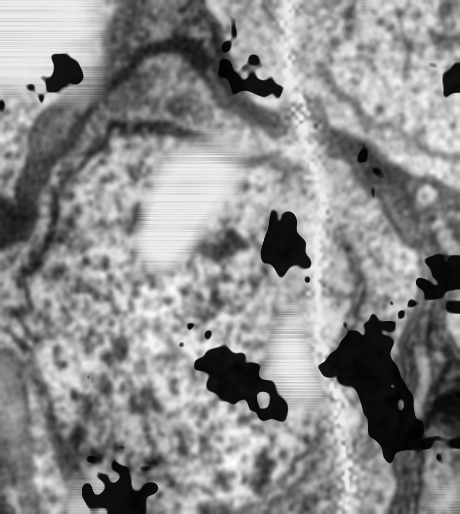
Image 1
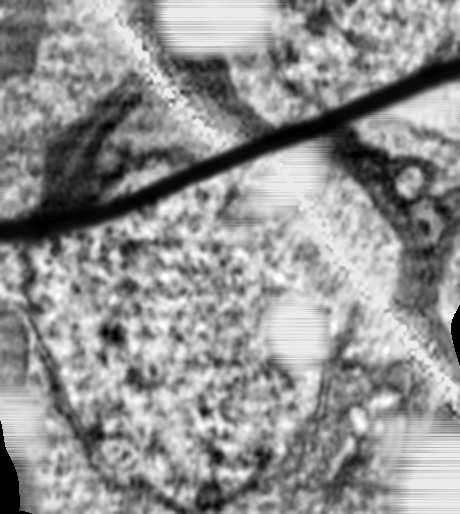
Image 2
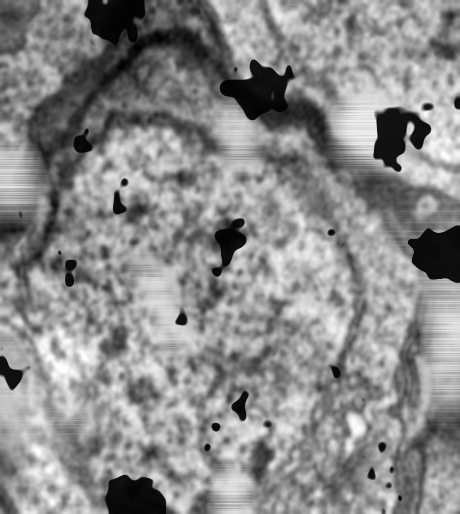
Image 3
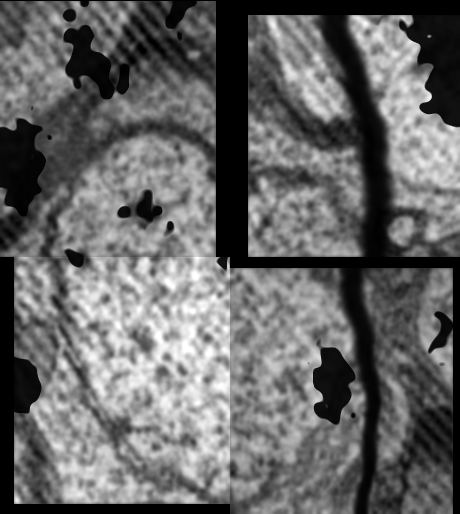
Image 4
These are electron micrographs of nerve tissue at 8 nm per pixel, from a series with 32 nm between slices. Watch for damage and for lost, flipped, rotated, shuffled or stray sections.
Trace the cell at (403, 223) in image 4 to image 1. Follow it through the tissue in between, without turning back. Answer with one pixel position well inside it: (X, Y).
(429, 193)

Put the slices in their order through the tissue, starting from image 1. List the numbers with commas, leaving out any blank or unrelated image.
1, 3, 2, 4

